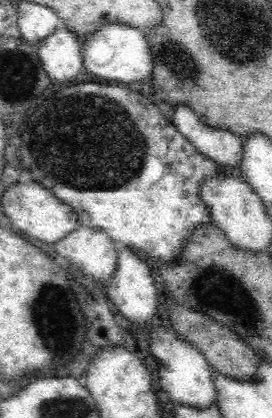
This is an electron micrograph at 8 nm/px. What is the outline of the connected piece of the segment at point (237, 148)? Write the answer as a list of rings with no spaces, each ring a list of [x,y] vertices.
[[[186,104],[173,107],[172,125],[201,154],[224,167],[237,167],[241,158],[242,139],[229,130],[204,125]]]

